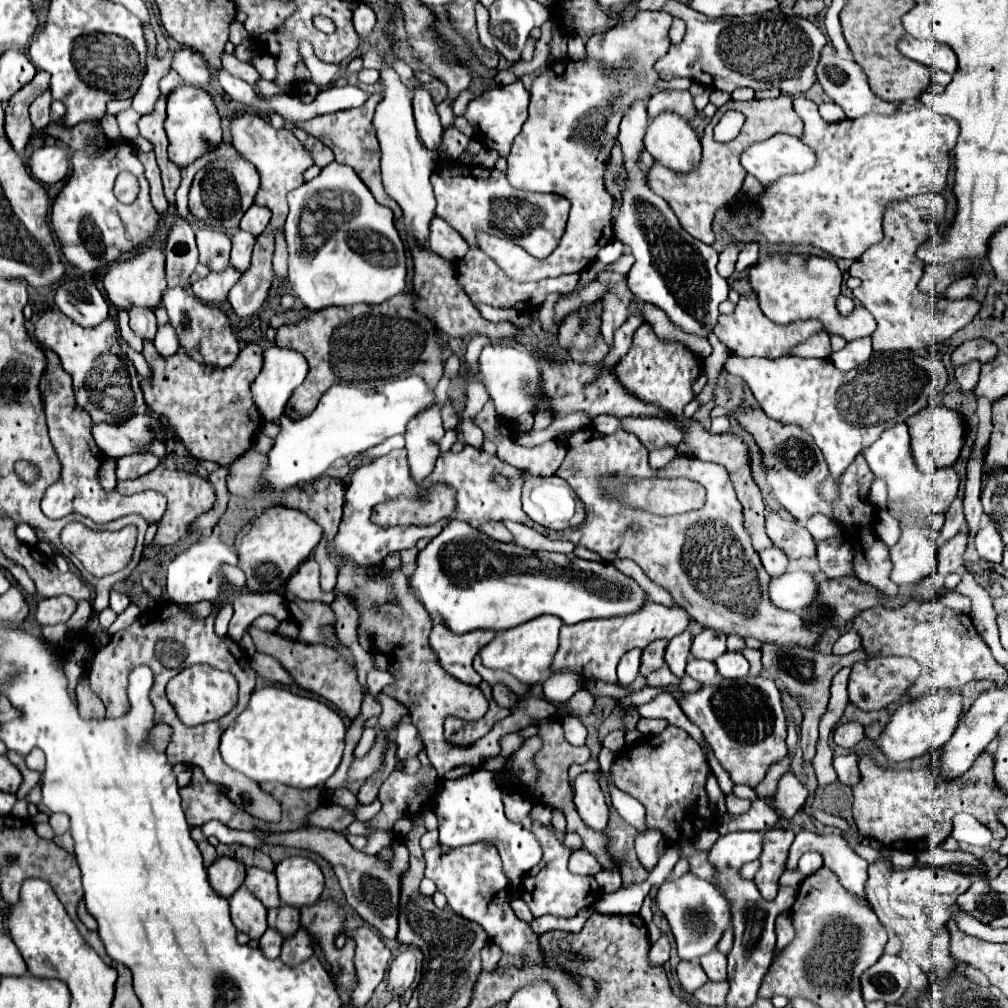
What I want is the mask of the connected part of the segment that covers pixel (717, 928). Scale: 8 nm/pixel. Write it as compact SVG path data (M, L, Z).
M691 873L683 875L677 881L663 883L655 901L671 925L679 957L687 961L697 961L701 955L715 949L723 931L731 923L731 911L723 893L715 885L709 885Z

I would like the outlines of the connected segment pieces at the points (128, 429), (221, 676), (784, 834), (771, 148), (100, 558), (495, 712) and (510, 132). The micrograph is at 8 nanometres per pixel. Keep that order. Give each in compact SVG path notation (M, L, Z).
M135 415L129 421L123 421L121 425L93 423L91 435L99 449L109 457L129 455L153 437L163 441L161 423L151 415Z
M193 665L183 669L167 683L167 699L185 725L217 721L237 705L237 681L231 673L223 673L211 665Z
M769 829L763 835L763 851L761 851L761 867L755 873L753 883L757 885L763 899L773 901L779 889L779 877L785 871L785 861L789 847L793 843L795 833L791 829Z
M775 135L741 153L741 165L763 185L787 173L803 173L815 165L815 153L793 135Z
M69 523L63 531L61 531L61 543L83 563L83 567L95 575L95 577L103 577L103 575L109 575L109 573L115 573L115 571L121 571L131 555L133 555L133 547L135 547L135 539L137 539L137 533L135 533L135 525L129 525L121 531L85 531L85 525L81 523Z
M481 683L479 689L485 693L487 701L493 703L489 705L489 711L483 719L479 719L477 723L467 723L455 717L447 717L445 721L445 739L453 745L473 745L477 739L481 739L485 733L489 733L493 729L493 725L501 719L505 719L509 715L507 707L501 707L495 703L493 695L491 695L491 685L489 683Z
M515 81L505 87L495 87L491 91L485 91L481 97L475 97L465 111L465 119L475 129L475 139L489 149L499 151L503 157L509 155L513 139L521 133L523 123L527 121L527 105L529 105L529 93L525 91L521 81Z

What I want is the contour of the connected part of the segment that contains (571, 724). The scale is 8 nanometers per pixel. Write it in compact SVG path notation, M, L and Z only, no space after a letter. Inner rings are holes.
M563 717L561 719L561 725L565 729L565 739L571 743L571 745L583 745L585 743L585 737L587 737L587 729L583 727L583 723L577 719L577 717Z

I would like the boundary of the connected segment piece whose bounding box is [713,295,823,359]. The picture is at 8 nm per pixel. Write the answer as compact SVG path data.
M741 295L735 311L731 315L721 315L719 323L715 325L713 331L719 337L719 341L729 347L729 351L733 355L739 355L739 357L755 355L755 357L771 357L773 359L773 357L783 357L787 353L787 349L807 341L815 333L821 333L823 323L817 319L807 319L807 321L795 321L789 325L777 325L763 315L755 295Z

